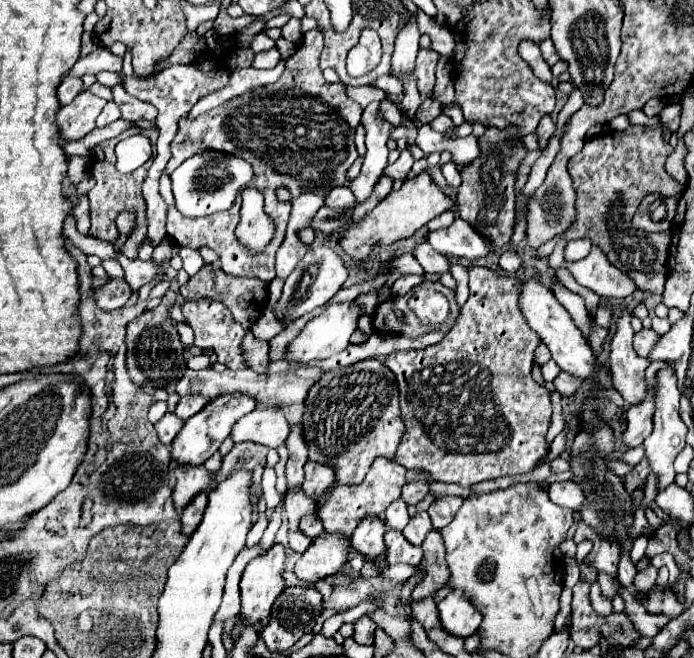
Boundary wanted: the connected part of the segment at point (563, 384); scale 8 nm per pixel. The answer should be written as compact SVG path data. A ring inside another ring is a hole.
M564 371L554 379L554 387L556 387L562 395L572 395L572 393L580 387L580 383L582 383L582 379L578 379L578 377L570 375L570 373L564 373Z

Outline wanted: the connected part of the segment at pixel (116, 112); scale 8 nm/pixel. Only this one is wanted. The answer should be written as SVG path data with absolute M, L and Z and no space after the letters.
M108 101L106 107L102 109L102 113L100 113L98 119L96 119L96 127L110 125L110 123L116 121L116 119L120 119L120 109L118 109L118 105L116 105L114 101Z

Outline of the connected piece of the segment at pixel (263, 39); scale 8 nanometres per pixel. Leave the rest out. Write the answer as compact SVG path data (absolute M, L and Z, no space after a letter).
M258 33L250 45L256 53L264 53L264 51L270 51L274 47L274 41L270 37L266 37L264 33Z

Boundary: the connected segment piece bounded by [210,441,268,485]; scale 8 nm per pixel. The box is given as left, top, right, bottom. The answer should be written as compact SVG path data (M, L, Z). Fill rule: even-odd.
M250 441L238 443L224 457L220 471L210 475L210 477L218 483L234 469L252 469L254 471L254 479L252 481L254 481L254 485L260 485L260 479L262 479L264 467L266 467L266 453L268 453L268 447L262 447L260 443L250 443Z

